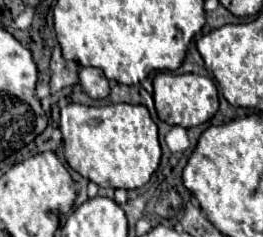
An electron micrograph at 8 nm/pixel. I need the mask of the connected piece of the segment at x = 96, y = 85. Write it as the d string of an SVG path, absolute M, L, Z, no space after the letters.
M81 67L79 85L91 99L105 99L109 95L109 81L97 67Z

